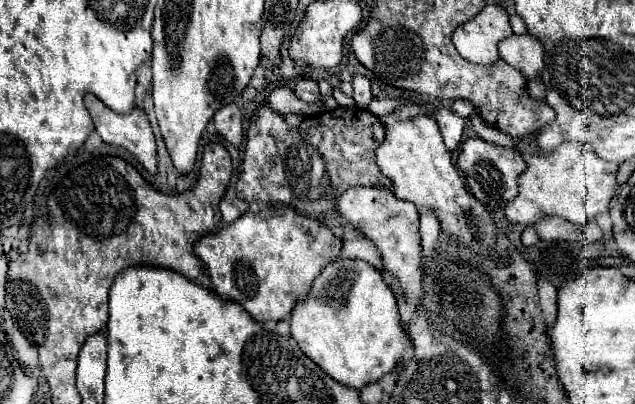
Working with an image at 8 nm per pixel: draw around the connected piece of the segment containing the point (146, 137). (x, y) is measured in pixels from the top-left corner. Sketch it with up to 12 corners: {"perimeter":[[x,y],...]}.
{"perimeter":[[96,96],[84,98],[106,144],[128,150],[156,174],[156,142],[148,118],[120,116]]}

